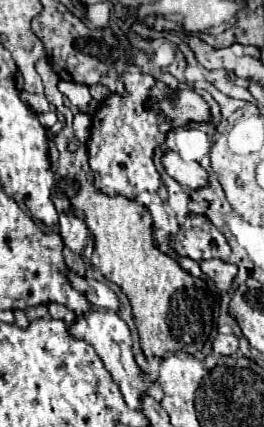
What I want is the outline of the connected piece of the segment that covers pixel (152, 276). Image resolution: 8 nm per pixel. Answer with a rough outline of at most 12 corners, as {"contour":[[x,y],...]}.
{"contour":[[55,135],[58,213],[127,293],[147,359],[199,353],[203,279],[155,247],[145,205],[93,187],[87,147]]}

